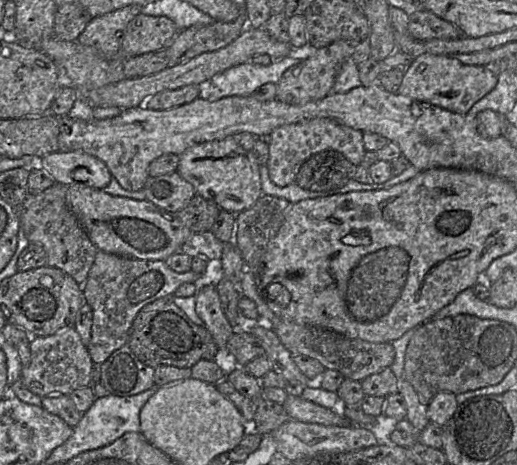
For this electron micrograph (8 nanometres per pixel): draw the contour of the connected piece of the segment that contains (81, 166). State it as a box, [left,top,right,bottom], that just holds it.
[37,150,112,190]

